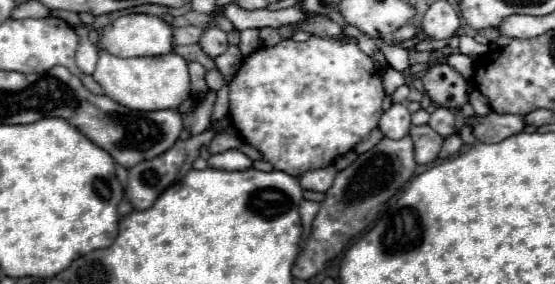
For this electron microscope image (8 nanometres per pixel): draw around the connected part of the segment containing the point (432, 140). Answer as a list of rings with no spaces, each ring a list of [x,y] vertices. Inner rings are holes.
[[[429,125],[413,127],[409,135],[413,137],[413,143],[415,143],[415,161],[433,163],[441,151],[441,145],[445,139],[439,133],[435,133]]]

